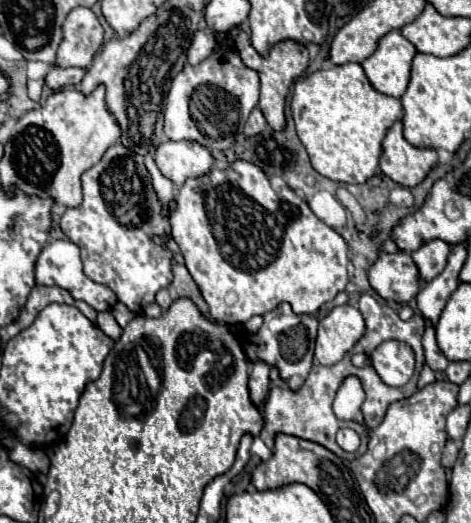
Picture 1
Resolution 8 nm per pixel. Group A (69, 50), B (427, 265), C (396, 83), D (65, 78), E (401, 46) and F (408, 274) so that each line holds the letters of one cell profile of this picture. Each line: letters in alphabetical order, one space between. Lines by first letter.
A
B
C E
D
F

